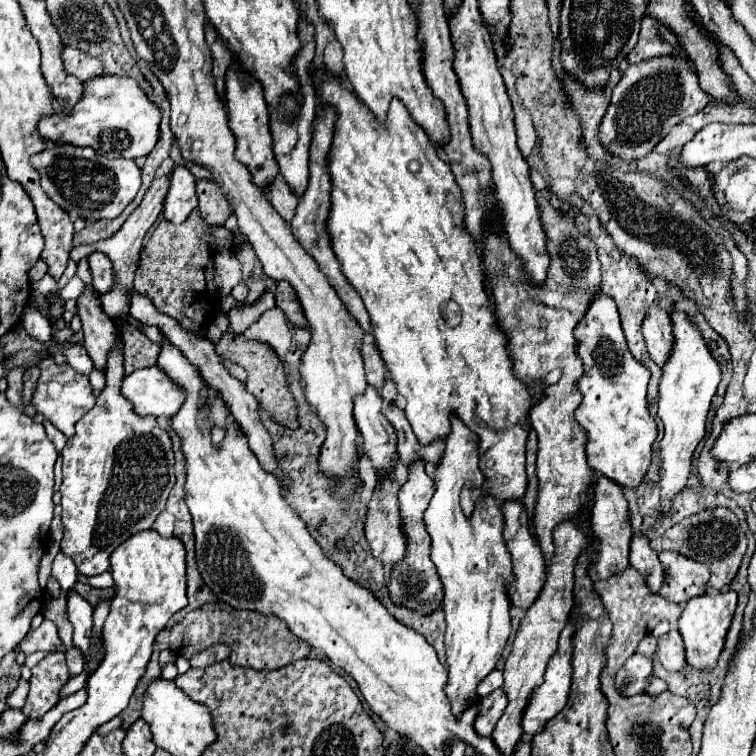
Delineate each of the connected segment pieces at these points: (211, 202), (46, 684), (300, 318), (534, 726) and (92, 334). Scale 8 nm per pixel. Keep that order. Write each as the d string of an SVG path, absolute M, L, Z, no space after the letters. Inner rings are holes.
M198 180L196 192L200 198L200 214L208 226L222 226L228 220L228 216L234 214L232 206L222 196L220 186L216 186L216 182Z
M62 652L48 654L32 668L30 692L22 708L26 718L42 718L60 700L60 686L72 678Z
M278 282L276 286L276 306L286 314L286 318L296 324L298 328L308 328L308 322L304 318L302 306L298 302L298 296L294 292L294 288L288 282Z
M570 612L570 620L568 620L568 624L564 626L564 630L560 634L558 650L556 650L556 654L548 662L548 668L546 668L546 674L544 674L544 684L534 690L534 696L532 696L530 704L524 710L522 726L524 726L524 732L530 734L530 736L538 734L546 726L546 722L552 720L562 710L562 706L568 700L570 680L572 680L572 664L570 664L570 660L572 660L572 636L574 636L574 632L576 632L576 614Z
M90 286L78 298L78 314L82 318L84 348L94 362L94 368L104 374L108 354L116 348L116 334L120 332L116 330L116 326L112 326L108 314L104 314L100 300L94 298Z

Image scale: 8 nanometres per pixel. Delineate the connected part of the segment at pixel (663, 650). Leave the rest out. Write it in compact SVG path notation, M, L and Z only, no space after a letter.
M672 626L672 630L668 634L658 638L658 660L670 672L678 672L686 666L684 640L680 638L680 632L676 626Z

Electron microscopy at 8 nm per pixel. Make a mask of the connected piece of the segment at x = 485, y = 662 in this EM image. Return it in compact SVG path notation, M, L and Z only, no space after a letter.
M452 418L452 432L446 438L446 450L440 460L440 464L434 468L434 484L436 492L430 500L430 506L424 514L426 530L432 538L430 546L430 558L440 574L440 580L444 584L444 600L442 610L446 614L446 666L448 666L448 686L444 692L448 694L448 700L452 704L452 712L456 718L460 714L476 704L480 700L476 688L478 684L496 668L496 662L506 646L506 640L510 636L510 598L508 598L508 582L512 582L512 562L510 554L506 550L502 530L504 530L504 516L500 508L496 506L496 500L490 496L484 496L472 514L472 520L468 520L460 508L460 490L464 482L472 482L474 486L484 484L484 476L478 468L478 436L458 418Z

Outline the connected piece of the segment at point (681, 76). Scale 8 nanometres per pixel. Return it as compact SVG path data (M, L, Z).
M670 54L630 64L612 92L608 112L600 126L600 140L612 154L626 162L642 158L654 150L676 122L698 114L708 102L710 96L700 88L692 62L686 56Z

